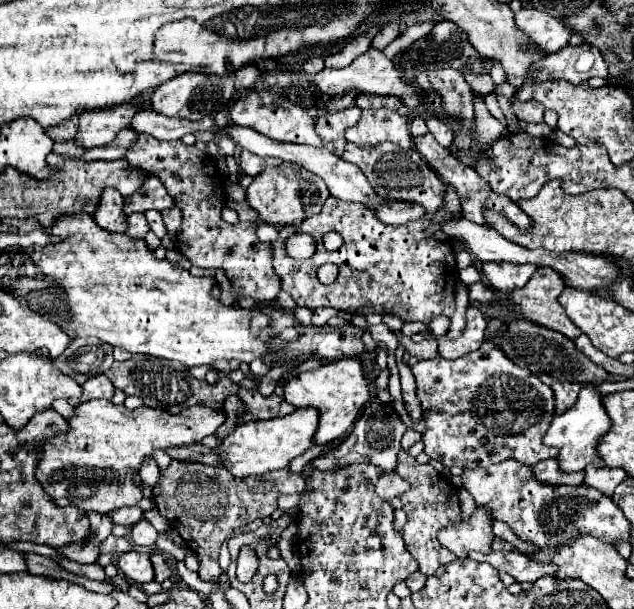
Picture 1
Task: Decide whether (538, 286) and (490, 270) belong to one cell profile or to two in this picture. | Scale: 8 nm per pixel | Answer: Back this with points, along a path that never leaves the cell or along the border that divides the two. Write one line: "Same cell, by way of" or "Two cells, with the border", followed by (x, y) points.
Two cells, with the border (504, 297), (510, 295), (514, 290), (519, 290), (520, 288), (526, 286), (526, 284), (531, 280), (532, 274), (536, 272), (537, 267)

